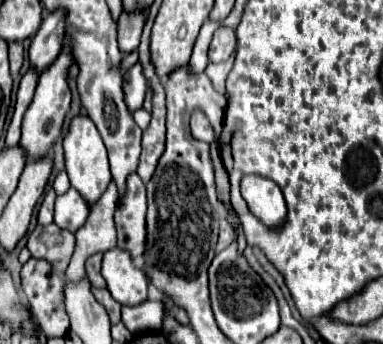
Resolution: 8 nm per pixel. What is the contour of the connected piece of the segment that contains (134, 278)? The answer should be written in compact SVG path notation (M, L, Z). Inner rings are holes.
M110 249L104 253L102 275L112 297L120 305L140 305L148 299L148 277L132 261L132 255L124 249Z

